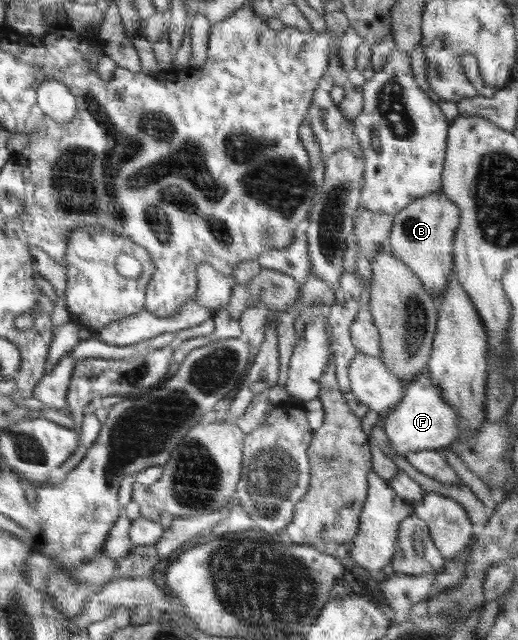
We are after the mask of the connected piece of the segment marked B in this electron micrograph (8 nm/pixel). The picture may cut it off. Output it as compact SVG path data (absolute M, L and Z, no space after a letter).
M442 190L411 201L410 205L394 215L393 229L387 239L391 251L411 267L421 280L423 289L435 295L435 299L441 299L443 291L450 286L449 279L454 268L453 242L460 219L459 208Z

